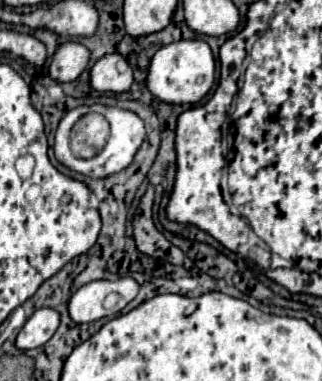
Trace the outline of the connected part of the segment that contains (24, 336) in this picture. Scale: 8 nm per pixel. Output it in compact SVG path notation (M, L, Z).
M48 307L36 309L20 329L16 337L16 347L20 351L28 351L44 345L56 333L58 325L60 325L60 315L54 309Z

